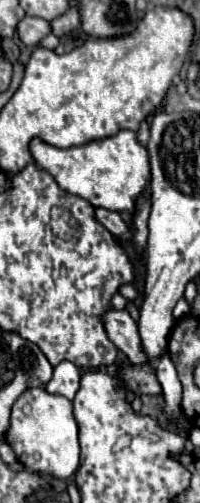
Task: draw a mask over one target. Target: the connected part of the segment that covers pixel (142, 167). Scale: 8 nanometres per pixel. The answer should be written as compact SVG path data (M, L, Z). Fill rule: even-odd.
M119 131L113 137L69 149L57 149L43 143L41 139L33 139L31 155L41 169L53 175L63 191L83 197L93 207L105 207L117 213L133 213L133 207L137 207L137 199L147 191L149 153L137 141L135 131Z

